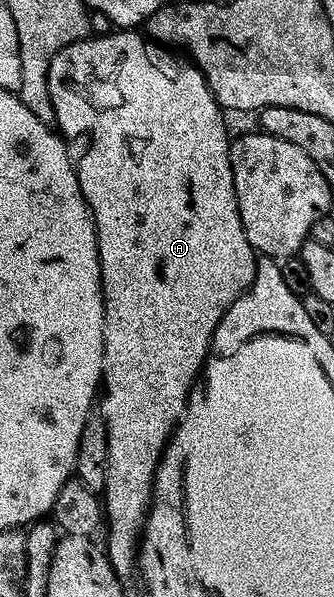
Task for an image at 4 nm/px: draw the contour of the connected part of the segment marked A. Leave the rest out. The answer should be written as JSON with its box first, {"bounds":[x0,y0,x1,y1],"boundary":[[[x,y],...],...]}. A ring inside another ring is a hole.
{"bounds":[48,29,257,581],"boundary":[[[115,29],[107,35],[79,39],[76,43],[65,45],[52,57],[48,71],[48,91],[55,114],[53,123],[71,153],[83,200],[87,202],[87,210],[95,224],[95,242],[99,245],[99,264],[103,282],[103,378],[101,380],[103,396],[97,411],[105,421],[105,433],[109,441],[109,457],[101,502],[105,508],[105,527],[106,531],[108,530],[105,554],[111,562],[115,576],[121,581],[127,581],[127,578],[130,575],[134,576],[137,571],[141,532],[153,502],[155,470],[163,451],[167,448],[167,440],[171,438],[171,432],[179,424],[179,418],[187,408],[187,398],[191,396],[191,389],[196,386],[200,378],[203,365],[207,361],[207,352],[211,349],[211,338],[221,317],[240,299],[243,292],[249,289],[253,281],[257,258],[257,252],[251,248],[245,237],[245,229],[241,225],[241,217],[237,209],[231,172],[231,145],[227,127],[223,124],[224,112],[219,102],[211,96],[211,91],[206,85],[200,86],[200,91],[190,91],[185,84],[178,83],[175,79],[171,80],[151,60],[147,46],[149,46],[148,40],[138,30]]]}

